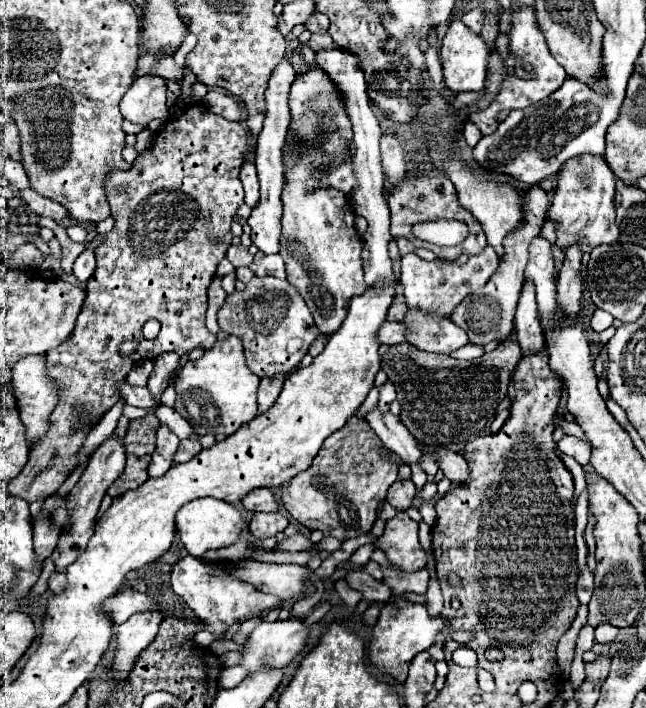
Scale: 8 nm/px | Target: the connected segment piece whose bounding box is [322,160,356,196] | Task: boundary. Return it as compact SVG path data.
M352 160L348 162L342 162L334 168L330 168L328 176L322 180L324 186L332 186L332 188L338 188L340 192L344 192L346 196L352 194L352 188L356 184L356 176L352 172Z

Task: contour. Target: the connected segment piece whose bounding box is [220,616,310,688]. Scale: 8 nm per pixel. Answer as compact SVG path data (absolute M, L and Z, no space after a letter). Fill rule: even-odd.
M290 616L286 620L276 620L276 622L262 622L260 626L256 626L248 638L248 648L242 652L244 662L238 666L230 666L224 668L220 674L220 686L222 688L236 688L244 676L248 672L258 672L258 670L270 670L270 668L284 668L286 664L290 664L308 644L308 628L304 626L304 622L296 616Z

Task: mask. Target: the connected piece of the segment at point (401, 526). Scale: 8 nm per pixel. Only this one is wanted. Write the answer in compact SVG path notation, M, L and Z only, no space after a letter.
M398 512L386 522L386 530L376 540L376 546L386 552L388 562L396 570L416 572L426 568L426 552L418 542L418 522L406 512Z

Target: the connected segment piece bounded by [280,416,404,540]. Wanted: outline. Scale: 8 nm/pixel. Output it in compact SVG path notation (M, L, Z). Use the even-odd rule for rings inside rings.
M352 416L344 428L324 440L312 466L298 472L296 478L282 486L280 500L284 508L298 524L320 530L324 536L346 540L368 534L376 520L376 508L386 500L386 492L396 480L398 466L404 464L392 450L388 450L386 458L380 456L382 450L386 448L380 444L380 438L372 432L368 422Z

